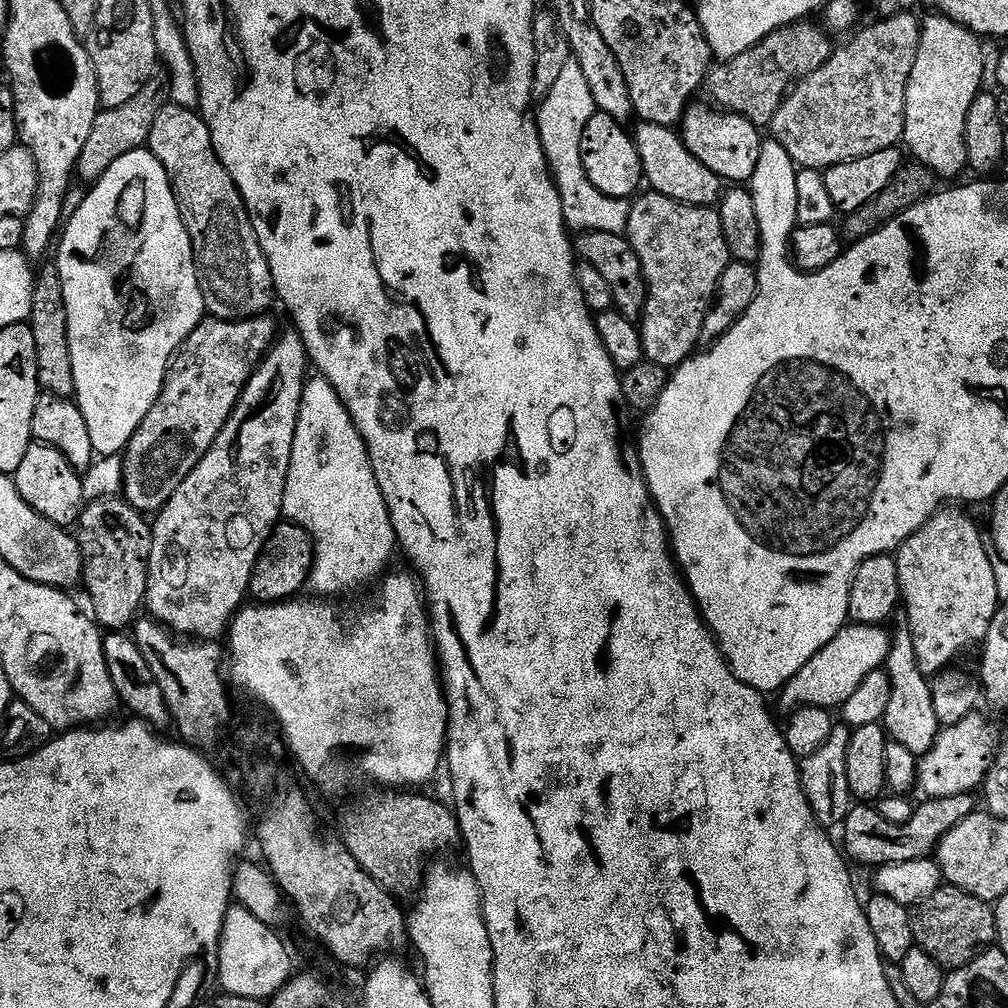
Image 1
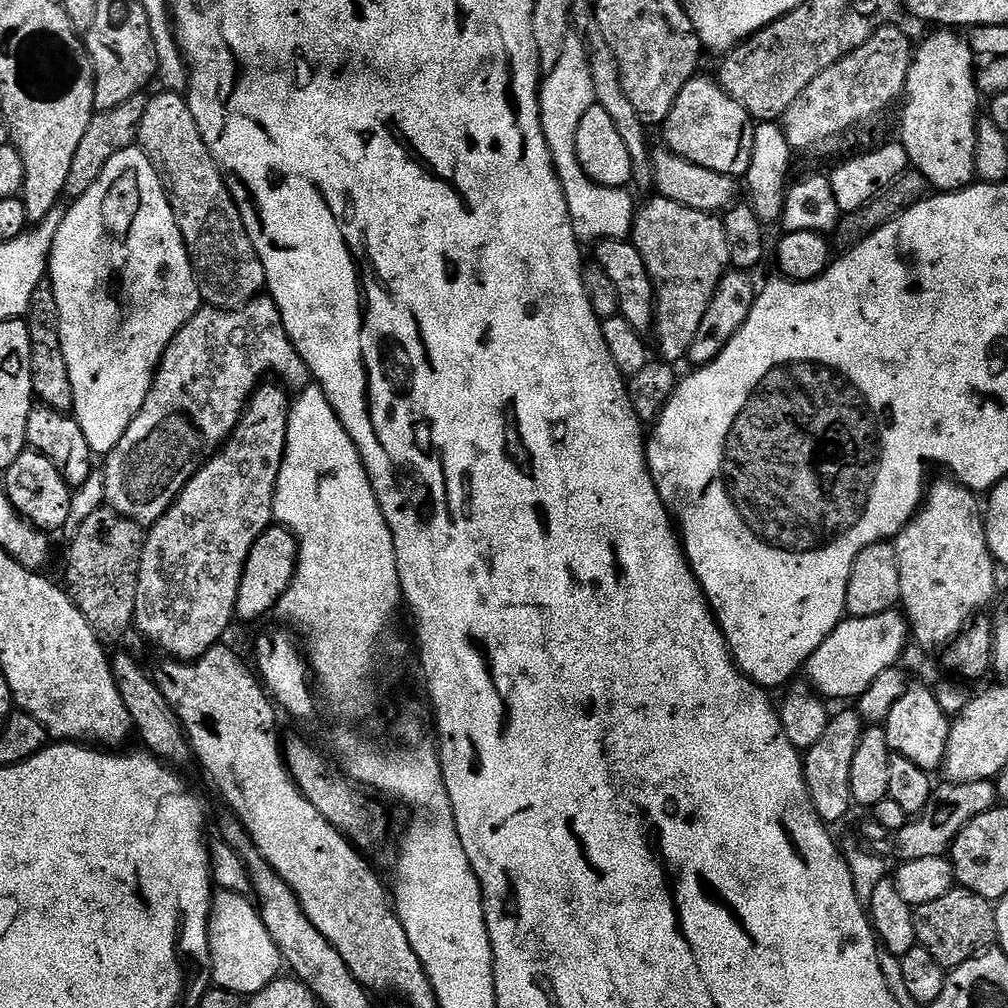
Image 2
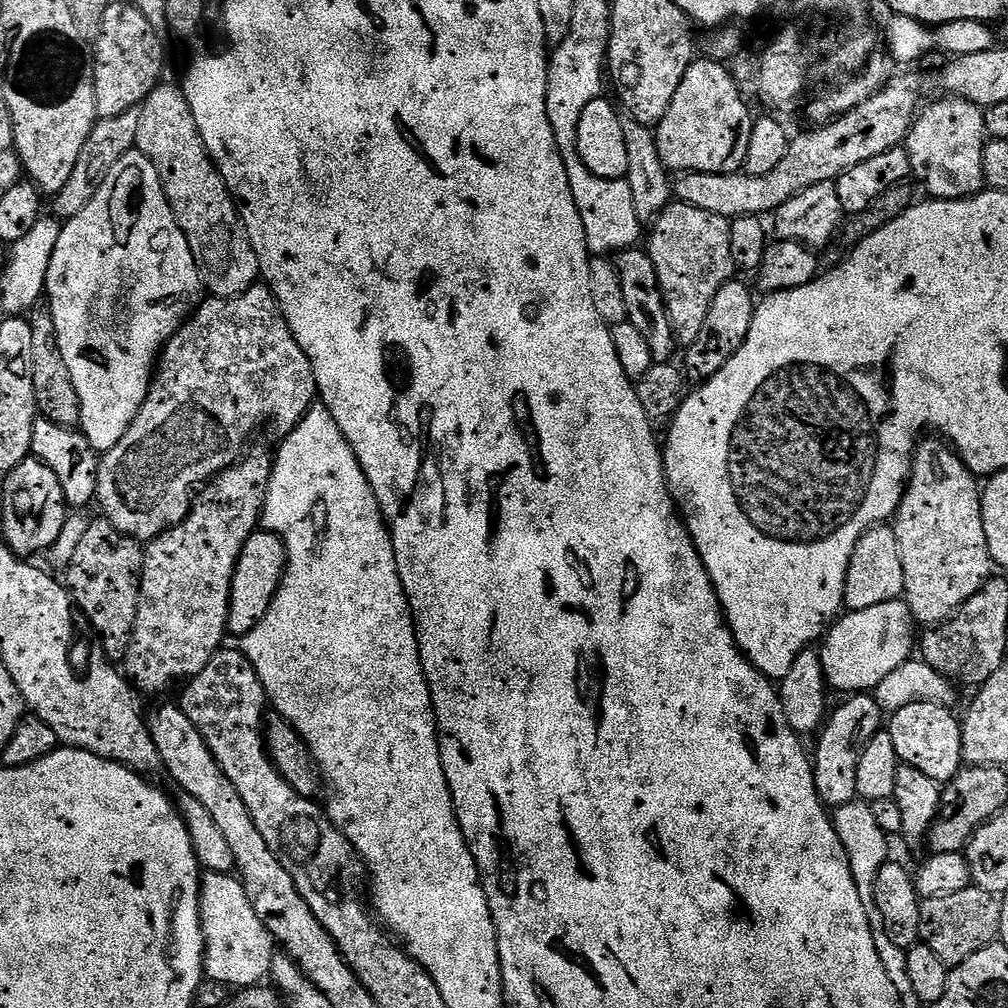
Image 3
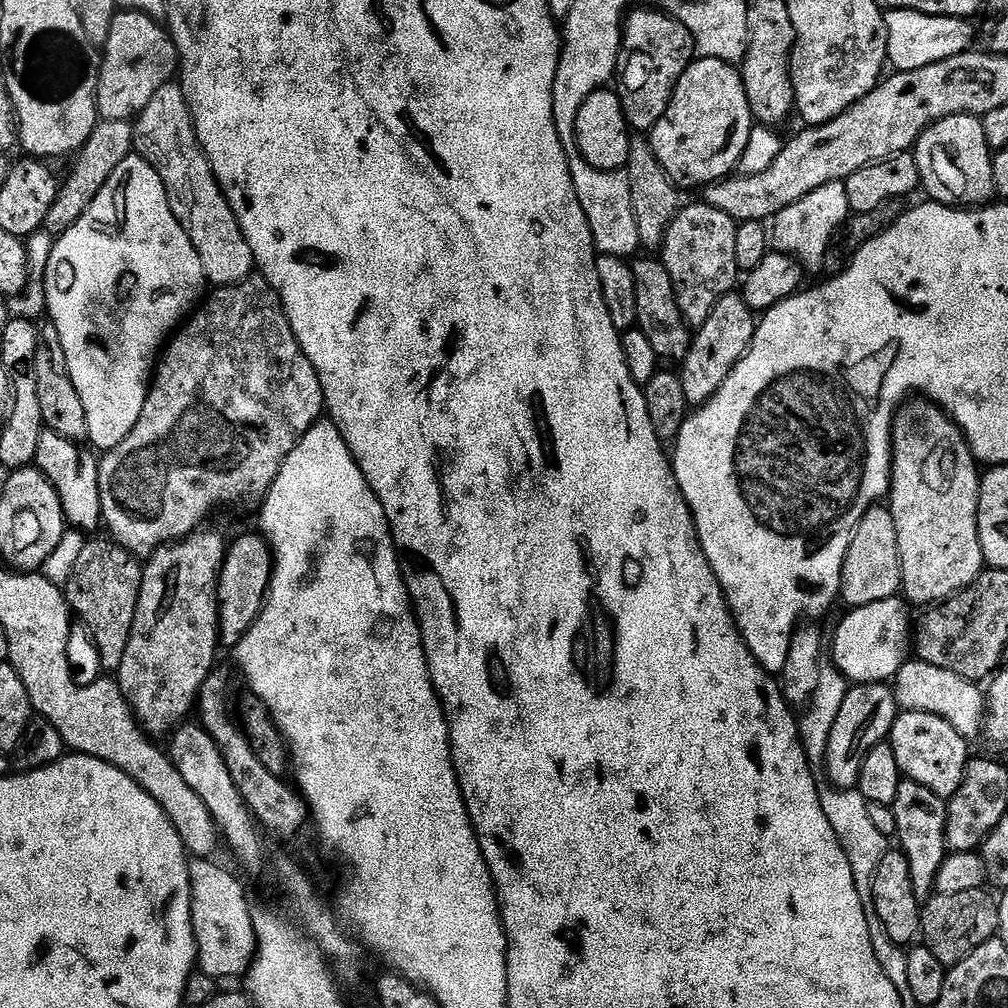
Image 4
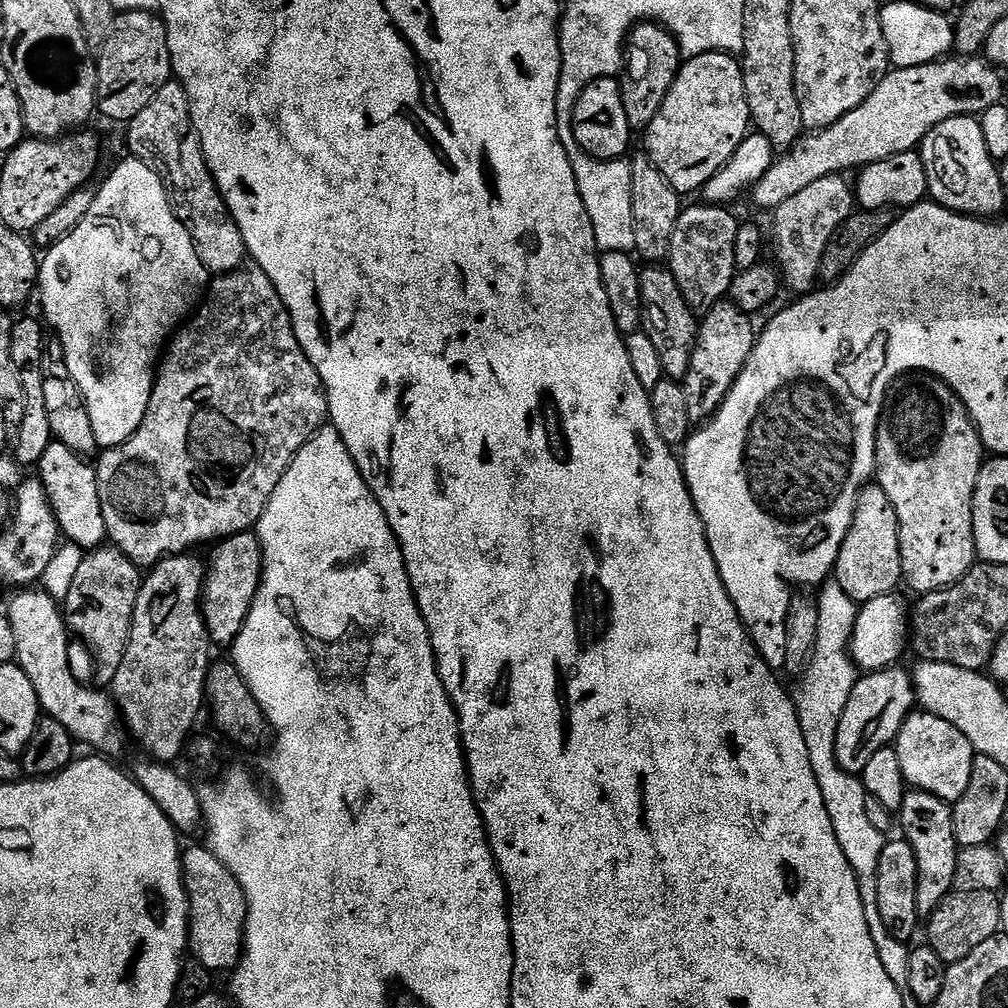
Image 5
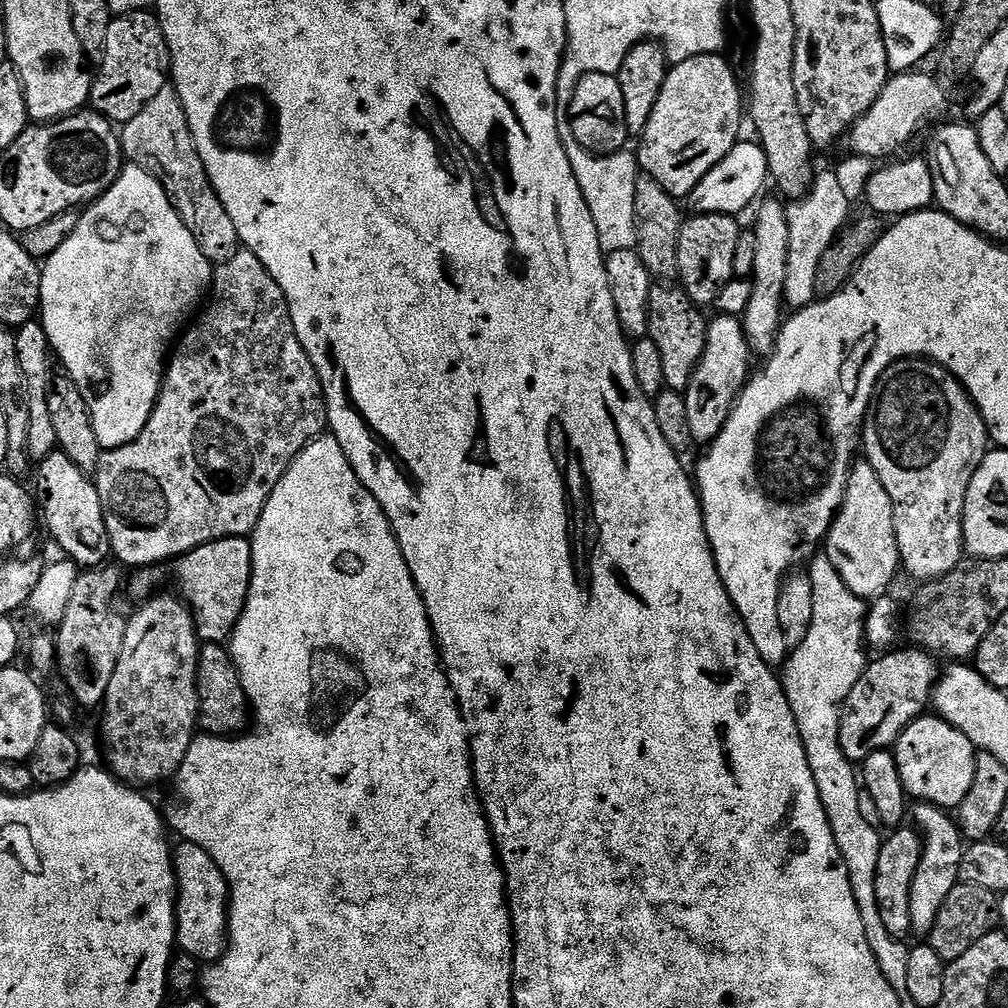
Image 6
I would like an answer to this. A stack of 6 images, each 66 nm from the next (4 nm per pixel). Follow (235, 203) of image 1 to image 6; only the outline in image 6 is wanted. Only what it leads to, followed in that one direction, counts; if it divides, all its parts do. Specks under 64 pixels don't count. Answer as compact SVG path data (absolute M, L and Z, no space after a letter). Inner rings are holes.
M169 86L158 90L158 94L154 94L154 98L146 102L142 114L130 118L130 122L123 125L119 137L125 161L149 172L162 186L162 190L166 190L186 230L194 234L198 250L202 250L202 254L206 254L206 258L214 266L229 260L241 247L238 230L234 230L234 222L230 222L230 214L226 214L226 206L222 206L202 166L202 158L194 146L186 110L178 98L175 87Z

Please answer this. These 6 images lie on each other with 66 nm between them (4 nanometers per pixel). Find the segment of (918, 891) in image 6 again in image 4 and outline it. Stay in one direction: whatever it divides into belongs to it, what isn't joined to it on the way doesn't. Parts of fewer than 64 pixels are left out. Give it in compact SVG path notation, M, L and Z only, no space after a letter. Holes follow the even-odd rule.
M901 779L898 786L898 798L890 805L892 824L896 827L896 836L900 839L899 851L908 859L908 873L912 879L912 893L923 902L933 895L938 878L938 870L944 857L949 855L948 843L944 837L948 805L945 797L926 790L918 782Z

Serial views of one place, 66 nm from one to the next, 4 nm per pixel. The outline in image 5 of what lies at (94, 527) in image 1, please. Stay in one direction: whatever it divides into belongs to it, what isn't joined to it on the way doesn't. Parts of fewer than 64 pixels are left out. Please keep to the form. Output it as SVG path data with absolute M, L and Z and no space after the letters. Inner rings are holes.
M101 546L85 555L63 601L62 608L67 613L66 623L69 629L74 633L75 639L77 636L88 647L88 652L92 655L97 685L111 685L122 666L122 658L128 649L128 636L132 633L136 599L142 587L140 572L141 569L119 548Z

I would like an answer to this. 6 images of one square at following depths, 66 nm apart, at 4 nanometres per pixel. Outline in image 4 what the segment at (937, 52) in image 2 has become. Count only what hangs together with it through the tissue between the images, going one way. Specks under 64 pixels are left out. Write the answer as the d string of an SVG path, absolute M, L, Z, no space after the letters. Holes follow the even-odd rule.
M951 116L935 120L916 139L914 155L923 191L928 191L935 203L970 209L987 205L996 196L992 169L994 152L986 142L981 117Z

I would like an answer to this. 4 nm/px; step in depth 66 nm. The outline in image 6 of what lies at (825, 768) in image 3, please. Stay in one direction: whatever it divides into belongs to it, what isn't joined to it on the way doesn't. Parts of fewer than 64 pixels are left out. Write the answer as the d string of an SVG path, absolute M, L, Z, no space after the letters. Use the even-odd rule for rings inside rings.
M915 646L907 647L901 652L885 651L881 655L884 656L881 660L873 659L864 669L862 678L858 678L858 686L854 686L854 690L850 690L850 698L846 698L844 713L840 719L840 745L848 760L863 762L870 754L891 749L897 738L906 730L906 726L913 724L919 716L925 715L932 692L936 689L938 660L937 657Z

